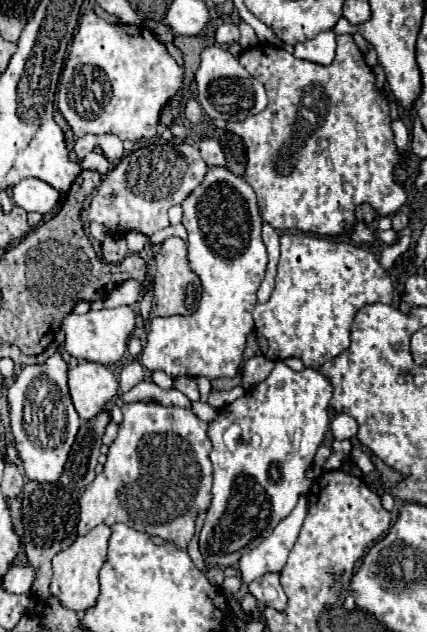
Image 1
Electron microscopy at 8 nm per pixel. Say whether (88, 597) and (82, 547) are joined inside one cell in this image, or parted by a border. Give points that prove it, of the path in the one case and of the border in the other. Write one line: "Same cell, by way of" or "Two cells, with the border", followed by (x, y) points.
Same cell, by way of (88, 571)

